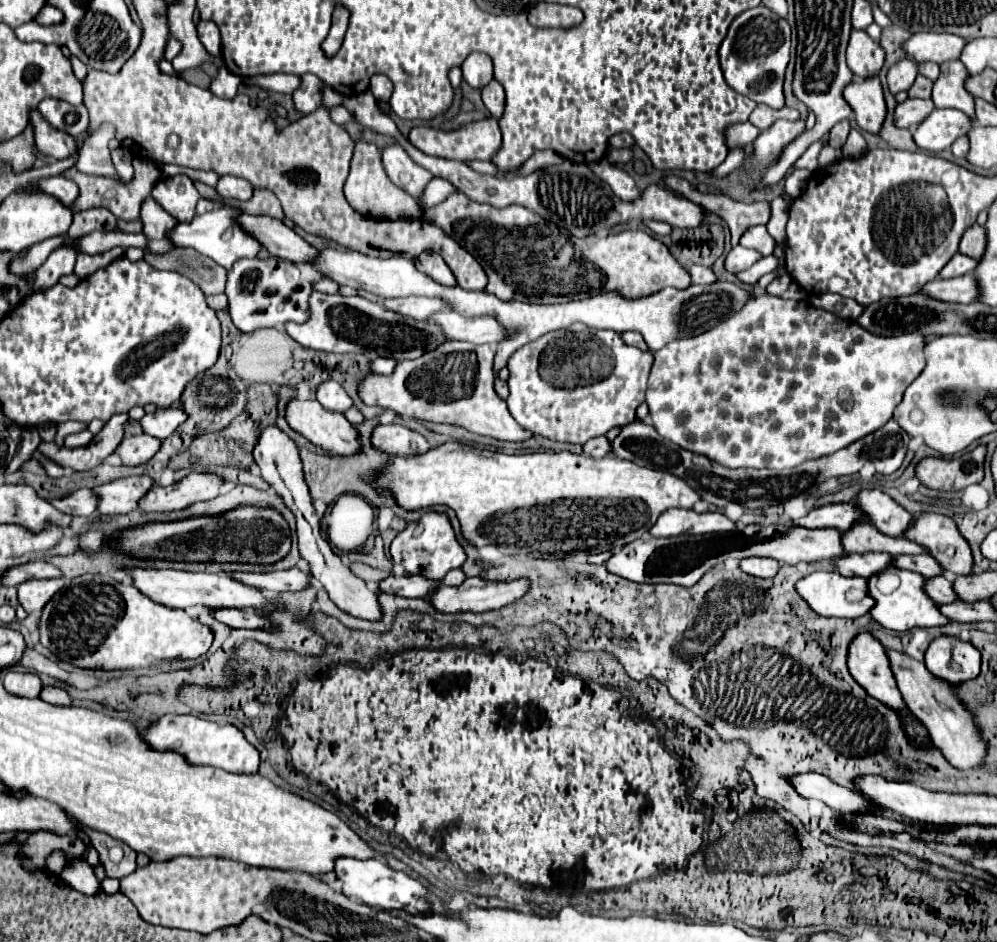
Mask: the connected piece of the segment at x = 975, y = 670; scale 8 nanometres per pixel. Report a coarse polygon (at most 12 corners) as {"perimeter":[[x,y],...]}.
{"perimeter":[[938,637],[926,667],[948,683],[980,675],[980,651],[958,637]]}

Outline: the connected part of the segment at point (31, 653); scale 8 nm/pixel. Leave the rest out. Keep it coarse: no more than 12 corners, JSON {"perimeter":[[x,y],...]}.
{"perimeter":[[26,649],[22,667],[68,683],[64,671],[48,657]]}

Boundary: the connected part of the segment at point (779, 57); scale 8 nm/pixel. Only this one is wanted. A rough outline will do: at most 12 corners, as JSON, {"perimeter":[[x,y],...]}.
{"perimeter":[[764,5],[720,45],[734,91],[784,107],[790,25]]}

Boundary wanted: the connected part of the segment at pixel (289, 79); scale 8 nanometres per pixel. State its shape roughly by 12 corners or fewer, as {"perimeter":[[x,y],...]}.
{"perimeter":[[258,75],[250,79],[265,90],[292,94],[298,75]]}

